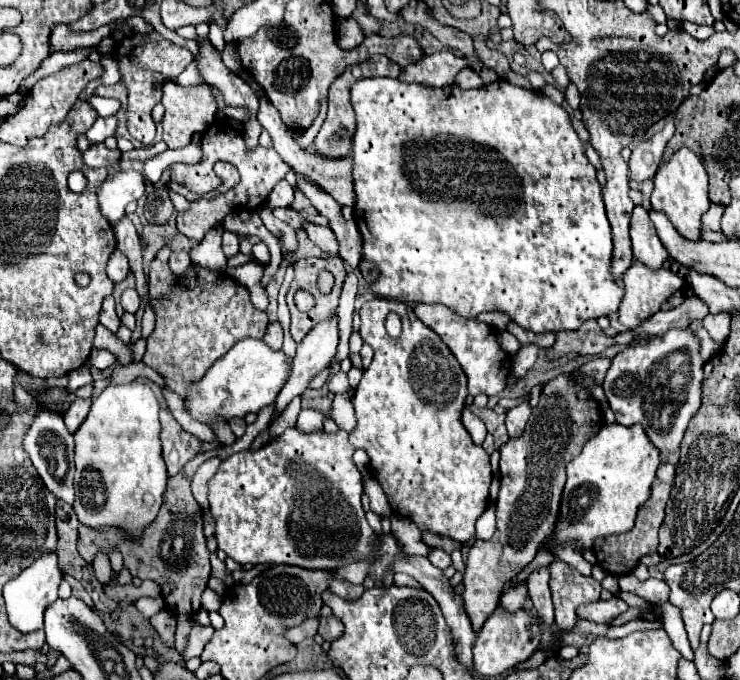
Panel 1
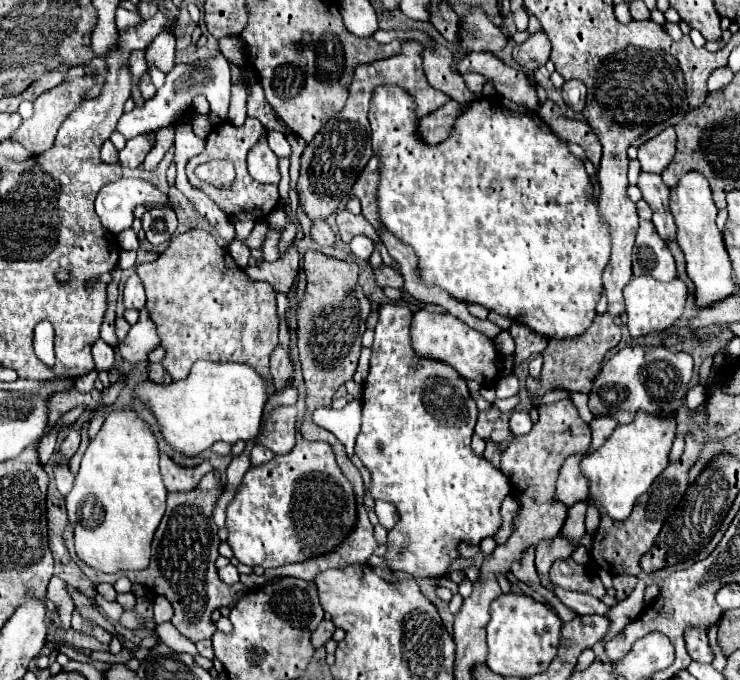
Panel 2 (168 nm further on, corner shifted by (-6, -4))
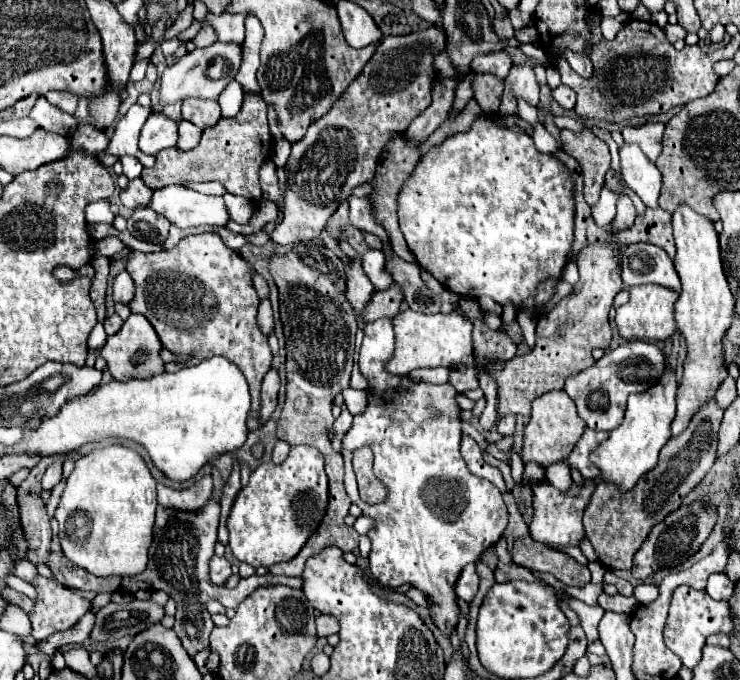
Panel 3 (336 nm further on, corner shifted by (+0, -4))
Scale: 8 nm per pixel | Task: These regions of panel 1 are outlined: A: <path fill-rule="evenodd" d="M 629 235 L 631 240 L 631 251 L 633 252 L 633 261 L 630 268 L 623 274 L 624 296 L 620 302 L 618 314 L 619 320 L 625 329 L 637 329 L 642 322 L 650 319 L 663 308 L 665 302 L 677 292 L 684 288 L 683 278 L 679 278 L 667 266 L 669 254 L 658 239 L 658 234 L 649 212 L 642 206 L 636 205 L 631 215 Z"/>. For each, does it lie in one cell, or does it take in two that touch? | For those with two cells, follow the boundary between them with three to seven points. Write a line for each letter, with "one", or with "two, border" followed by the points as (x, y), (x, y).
A: two, border (633, 261), (637, 260), (654, 270), (666, 265)

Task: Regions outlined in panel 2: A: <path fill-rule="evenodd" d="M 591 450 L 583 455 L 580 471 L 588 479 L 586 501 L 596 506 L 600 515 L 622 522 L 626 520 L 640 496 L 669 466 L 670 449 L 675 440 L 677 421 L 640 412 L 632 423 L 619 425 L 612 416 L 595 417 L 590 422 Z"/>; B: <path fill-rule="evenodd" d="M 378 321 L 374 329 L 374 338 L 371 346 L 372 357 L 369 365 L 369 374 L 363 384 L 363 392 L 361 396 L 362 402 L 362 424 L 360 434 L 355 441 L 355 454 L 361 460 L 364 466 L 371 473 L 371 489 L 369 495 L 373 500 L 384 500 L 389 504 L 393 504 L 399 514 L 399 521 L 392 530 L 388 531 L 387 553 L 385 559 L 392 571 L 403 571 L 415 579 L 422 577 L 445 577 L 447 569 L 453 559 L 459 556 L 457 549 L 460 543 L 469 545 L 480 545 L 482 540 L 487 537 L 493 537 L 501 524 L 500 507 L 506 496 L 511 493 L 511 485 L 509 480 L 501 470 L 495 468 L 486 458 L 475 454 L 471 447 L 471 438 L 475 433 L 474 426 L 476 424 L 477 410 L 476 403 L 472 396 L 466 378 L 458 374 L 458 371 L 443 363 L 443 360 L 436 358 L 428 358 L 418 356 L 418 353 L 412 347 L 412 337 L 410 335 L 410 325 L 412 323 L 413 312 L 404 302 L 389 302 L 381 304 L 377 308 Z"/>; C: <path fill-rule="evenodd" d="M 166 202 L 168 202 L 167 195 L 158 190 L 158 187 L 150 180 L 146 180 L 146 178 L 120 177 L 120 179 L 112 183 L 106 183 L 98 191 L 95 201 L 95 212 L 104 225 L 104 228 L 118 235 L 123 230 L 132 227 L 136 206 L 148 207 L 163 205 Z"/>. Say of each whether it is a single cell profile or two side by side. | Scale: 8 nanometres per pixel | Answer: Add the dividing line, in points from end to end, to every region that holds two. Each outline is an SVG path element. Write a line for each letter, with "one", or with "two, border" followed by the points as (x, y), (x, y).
A: two, border (619, 425), (603, 443), (589, 453)
B: one
C: one

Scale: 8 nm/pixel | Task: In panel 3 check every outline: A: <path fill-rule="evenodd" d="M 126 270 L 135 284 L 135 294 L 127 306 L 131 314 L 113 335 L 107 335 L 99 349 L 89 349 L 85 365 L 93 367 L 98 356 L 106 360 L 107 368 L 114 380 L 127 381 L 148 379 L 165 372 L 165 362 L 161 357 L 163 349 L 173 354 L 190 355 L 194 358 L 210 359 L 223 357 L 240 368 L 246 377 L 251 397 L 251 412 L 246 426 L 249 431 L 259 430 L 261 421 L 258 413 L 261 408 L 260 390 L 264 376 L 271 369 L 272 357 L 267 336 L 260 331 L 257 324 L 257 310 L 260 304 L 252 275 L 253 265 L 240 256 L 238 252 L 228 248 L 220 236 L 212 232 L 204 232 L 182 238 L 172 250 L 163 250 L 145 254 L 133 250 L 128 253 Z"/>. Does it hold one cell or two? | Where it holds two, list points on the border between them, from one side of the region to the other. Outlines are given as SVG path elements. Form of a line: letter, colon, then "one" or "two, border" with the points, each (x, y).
A: two, border (131, 313), (139, 312), (147, 320), (158, 336), (163, 348)

